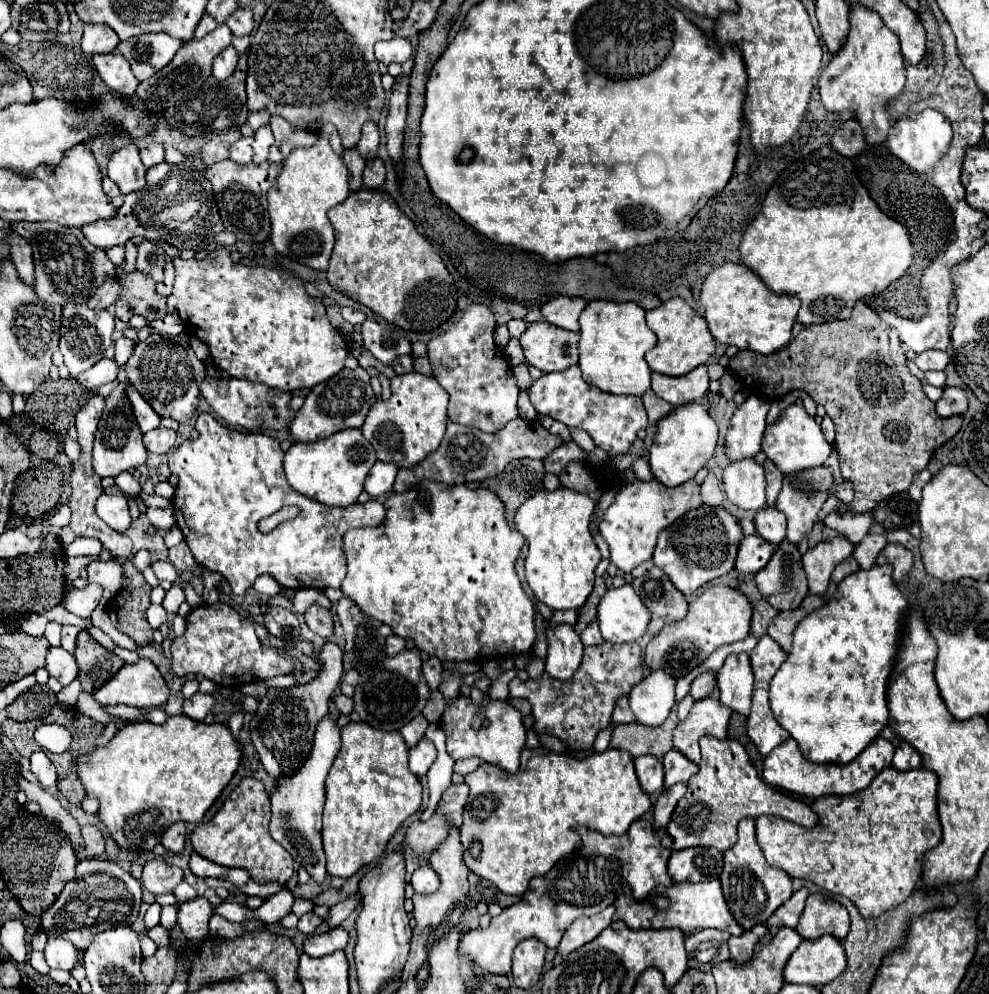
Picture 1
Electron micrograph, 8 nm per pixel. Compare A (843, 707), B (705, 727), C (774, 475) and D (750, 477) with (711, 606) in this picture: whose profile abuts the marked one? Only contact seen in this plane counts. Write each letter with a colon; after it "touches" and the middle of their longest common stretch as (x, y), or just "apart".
A: apart
B: apart
C: apart
D: apart

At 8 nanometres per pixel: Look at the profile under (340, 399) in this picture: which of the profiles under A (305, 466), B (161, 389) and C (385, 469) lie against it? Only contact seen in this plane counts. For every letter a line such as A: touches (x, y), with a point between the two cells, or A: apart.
A: touches (326, 436)
B: apart
C: apart

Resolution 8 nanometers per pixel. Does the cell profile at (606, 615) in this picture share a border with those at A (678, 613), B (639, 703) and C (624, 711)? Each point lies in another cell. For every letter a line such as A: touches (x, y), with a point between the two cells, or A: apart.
A: touches (643, 604)
B: apart
C: apart

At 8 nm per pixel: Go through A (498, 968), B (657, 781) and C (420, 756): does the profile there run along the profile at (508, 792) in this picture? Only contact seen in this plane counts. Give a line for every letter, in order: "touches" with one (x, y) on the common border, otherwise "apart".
A: touches (579, 848)
B: touches (637, 778)
C: apart

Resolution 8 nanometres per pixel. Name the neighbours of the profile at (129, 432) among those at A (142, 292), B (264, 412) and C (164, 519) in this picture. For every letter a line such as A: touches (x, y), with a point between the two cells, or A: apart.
A: apart
B: apart
C: apart

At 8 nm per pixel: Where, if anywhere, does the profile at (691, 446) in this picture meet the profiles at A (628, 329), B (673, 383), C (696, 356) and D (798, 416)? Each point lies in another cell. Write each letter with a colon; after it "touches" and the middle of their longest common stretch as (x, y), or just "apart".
A: apart
B: touches (688, 404)
C: apart
D: apart

